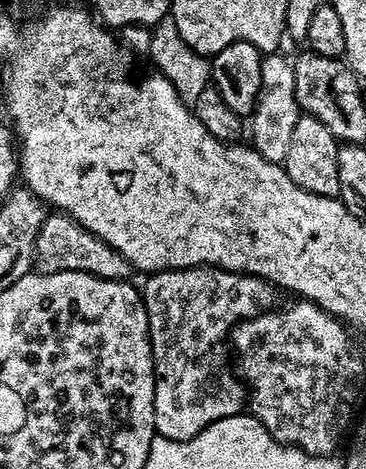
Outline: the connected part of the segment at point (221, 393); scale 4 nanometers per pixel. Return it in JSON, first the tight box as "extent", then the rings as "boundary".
{"extent":[142,265,277,439],"boundary":[[[210,265],[194,269],[167,269],[153,273],[142,285],[142,296],[148,316],[148,334],[152,344],[152,362],[156,372],[154,419],[156,432],[166,439],[194,439],[210,423],[232,417],[246,405],[246,386],[230,364],[230,334],[239,321],[249,321],[277,308],[277,286],[249,273],[235,273]]]}

